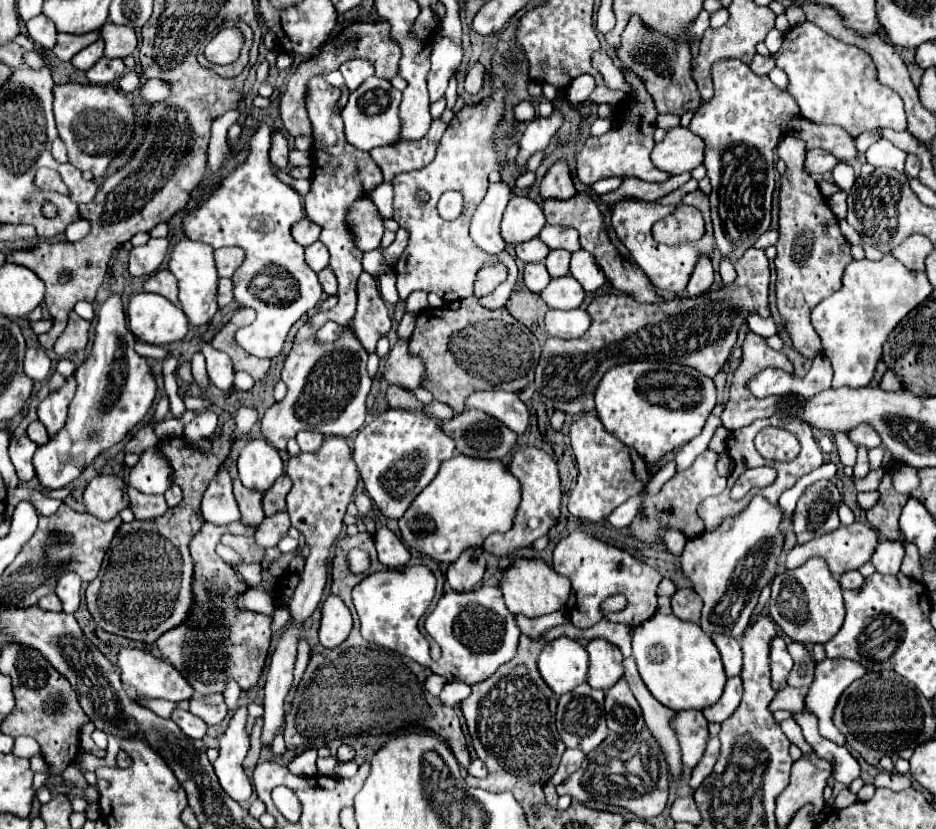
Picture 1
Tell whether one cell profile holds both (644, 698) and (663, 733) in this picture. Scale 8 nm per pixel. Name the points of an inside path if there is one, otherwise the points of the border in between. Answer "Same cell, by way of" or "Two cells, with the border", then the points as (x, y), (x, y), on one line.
Same cell, by way of (654, 716)

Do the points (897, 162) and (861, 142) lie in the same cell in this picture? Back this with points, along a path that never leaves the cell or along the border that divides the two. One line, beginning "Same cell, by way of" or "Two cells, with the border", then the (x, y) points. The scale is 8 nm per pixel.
Two cells, with the border (865, 153), (870, 145), (873, 145), (876, 141), (879, 141), (882, 138)

